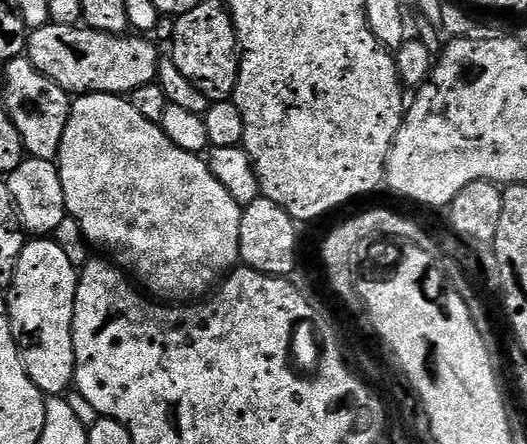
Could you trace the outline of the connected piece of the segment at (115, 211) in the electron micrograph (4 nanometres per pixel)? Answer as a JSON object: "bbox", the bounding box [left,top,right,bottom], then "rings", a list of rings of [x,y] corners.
{"bbox":[58,94,241,305],"rings":[[[91,94],[79,96],[71,104],[68,124],[61,139],[58,166],[62,177],[62,189],[66,193],[68,215],[76,219],[78,225],[82,225],[82,233],[88,238],[89,244],[96,246],[97,243],[98,246],[105,247],[109,251],[107,254],[149,296],[160,301],[167,301],[172,305],[184,305],[189,301],[199,300],[201,297],[207,296],[237,266],[240,258],[238,233],[240,232],[241,204],[236,203],[234,197],[230,197],[230,193],[226,193],[226,189],[222,189],[222,185],[218,185],[214,173],[210,173],[207,162],[201,156],[186,153],[186,149],[178,149],[178,145],[174,145],[174,141],[170,141],[170,137],[166,137],[166,133],[160,125],[146,121],[146,117],[142,117],[142,113],[138,113],[138,109],[134,109],[134,105],[127,98],[119,95]]]}

